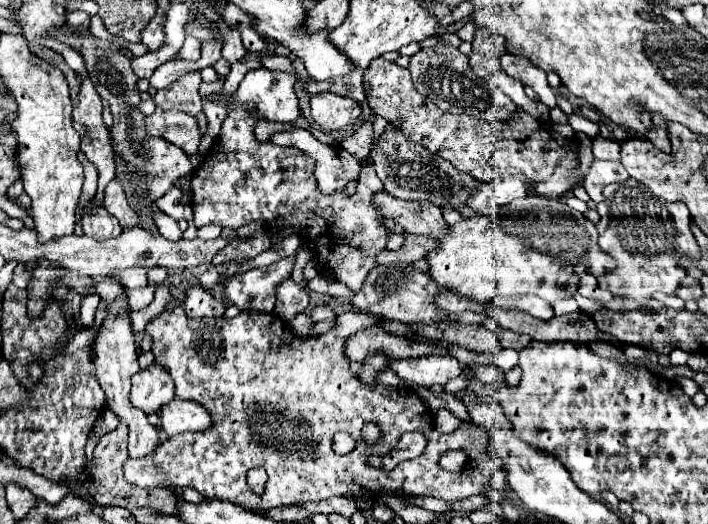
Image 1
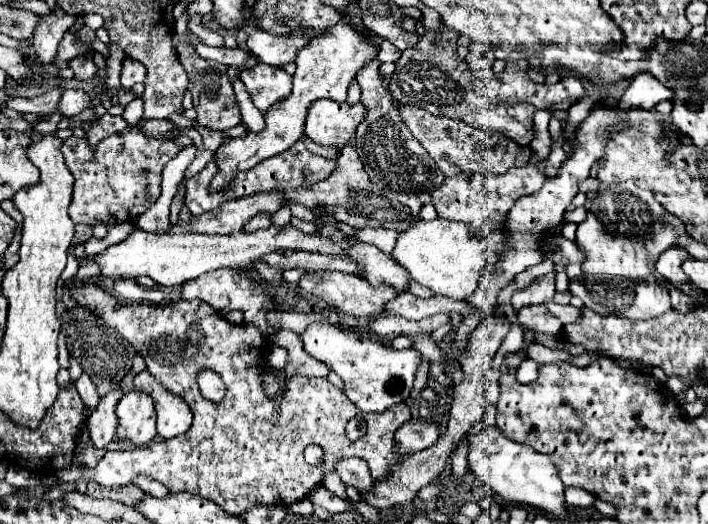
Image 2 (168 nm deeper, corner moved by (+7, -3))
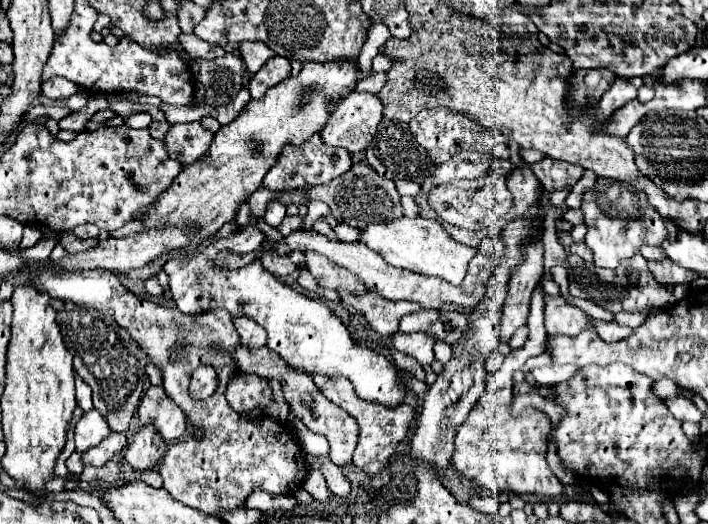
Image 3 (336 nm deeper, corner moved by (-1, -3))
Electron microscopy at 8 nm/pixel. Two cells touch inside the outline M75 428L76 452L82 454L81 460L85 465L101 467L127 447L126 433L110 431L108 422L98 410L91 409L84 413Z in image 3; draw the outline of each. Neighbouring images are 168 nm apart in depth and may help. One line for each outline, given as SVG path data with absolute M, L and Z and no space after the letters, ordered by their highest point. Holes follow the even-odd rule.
M91 409L76 423L74 429L74 441L76 452L83 454L90 448L94 448L105 437L110 435L108 422L98 410Z
M111 431L110 435L101 440L97 446L90 448L82 454L83 464L101 467L113 455L123 451L127 447L126 433L116 433Z

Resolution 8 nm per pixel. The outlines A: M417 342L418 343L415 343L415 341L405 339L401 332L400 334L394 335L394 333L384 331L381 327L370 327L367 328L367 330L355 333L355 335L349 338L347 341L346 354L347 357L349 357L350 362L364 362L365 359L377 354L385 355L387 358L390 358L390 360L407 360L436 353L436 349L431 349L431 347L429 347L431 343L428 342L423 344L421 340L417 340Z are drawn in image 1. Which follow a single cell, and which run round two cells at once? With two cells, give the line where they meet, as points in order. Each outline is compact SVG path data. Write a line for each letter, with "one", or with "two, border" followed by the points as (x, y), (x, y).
A: one

